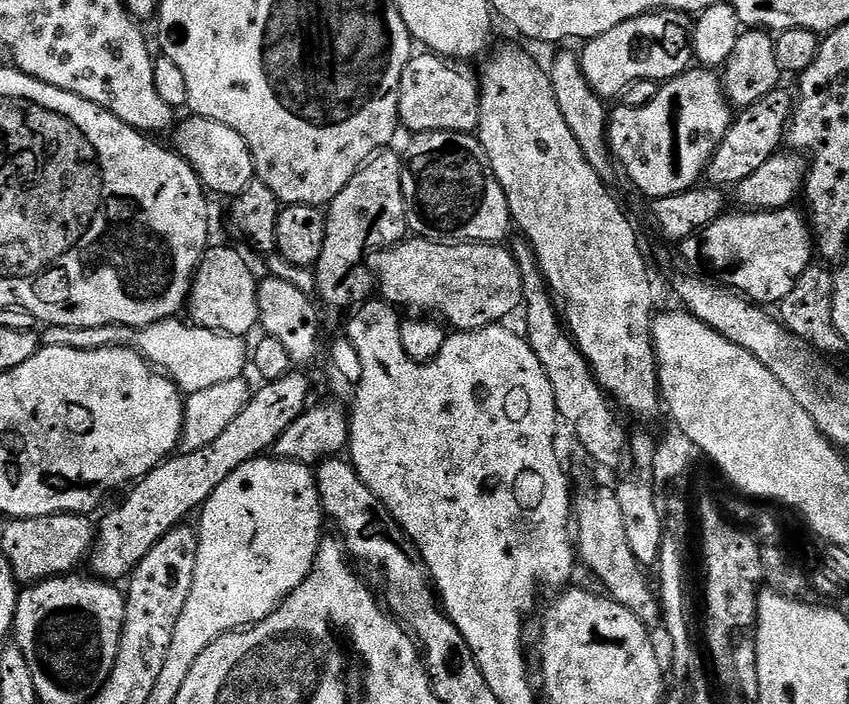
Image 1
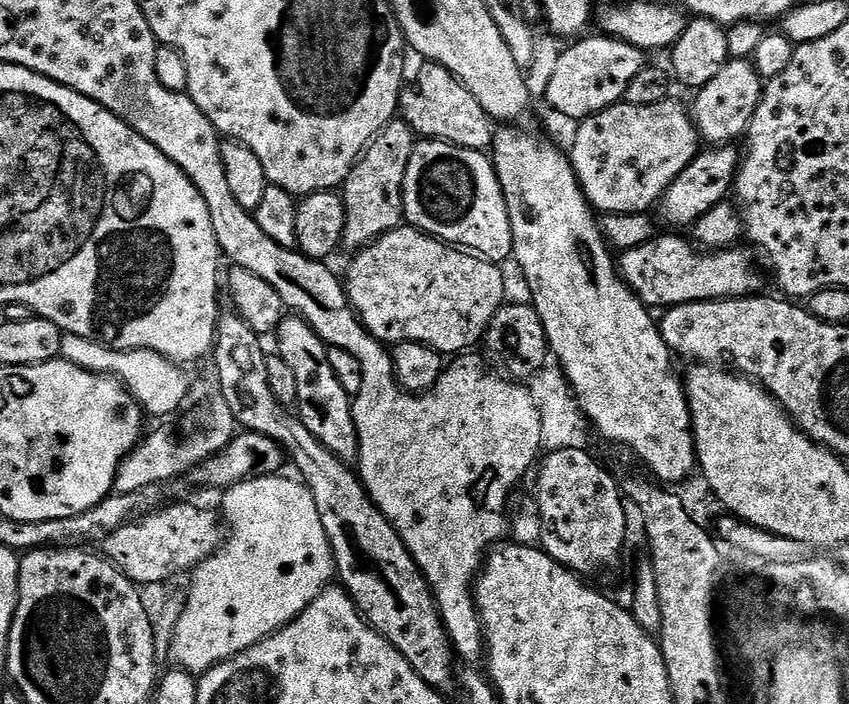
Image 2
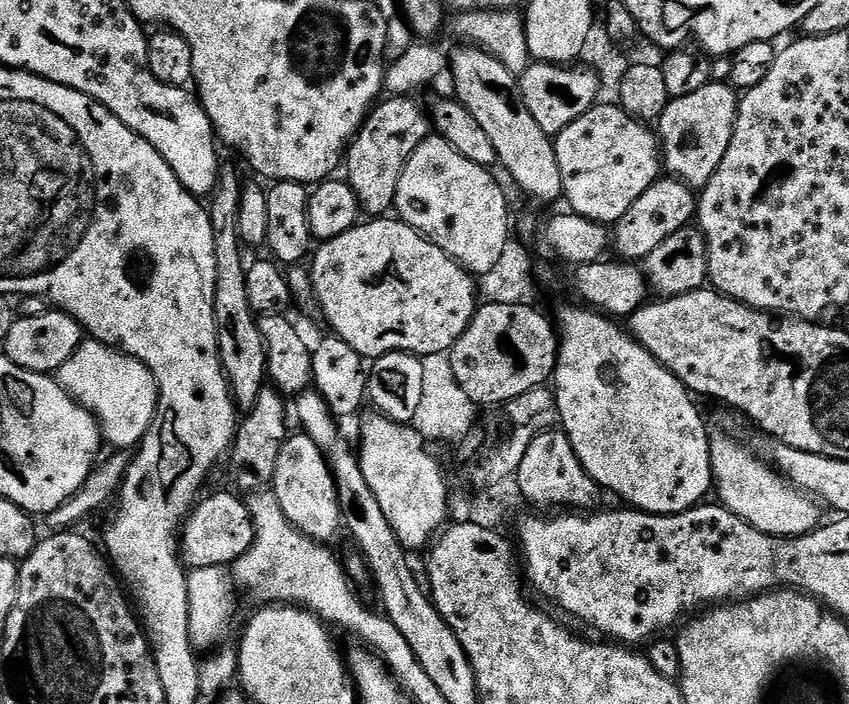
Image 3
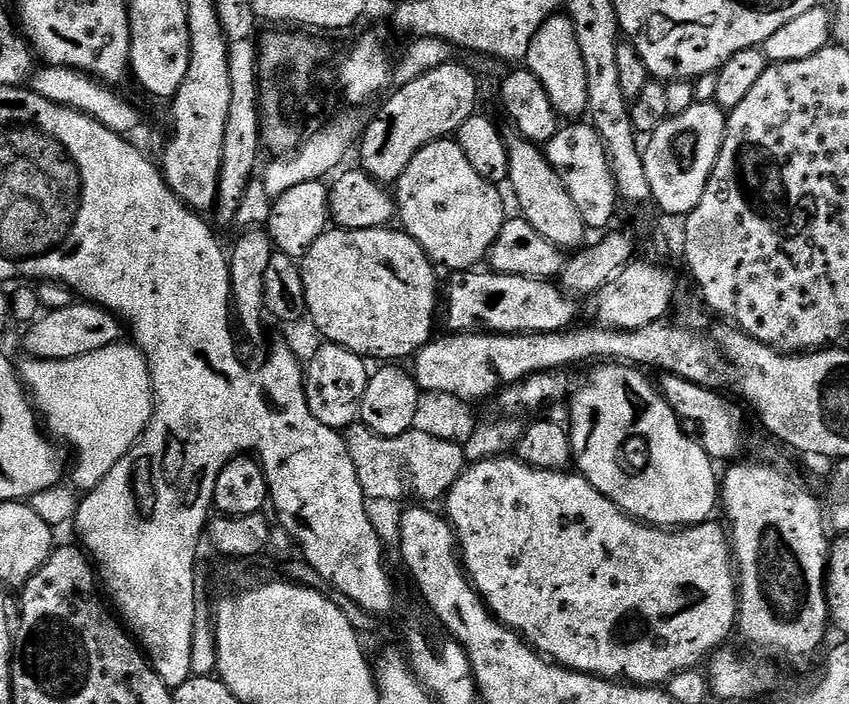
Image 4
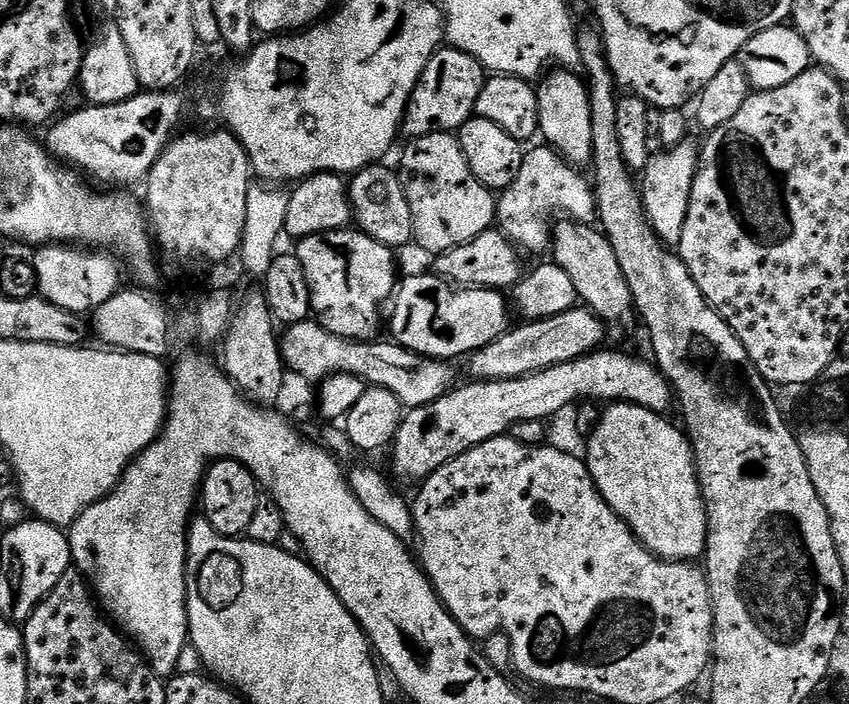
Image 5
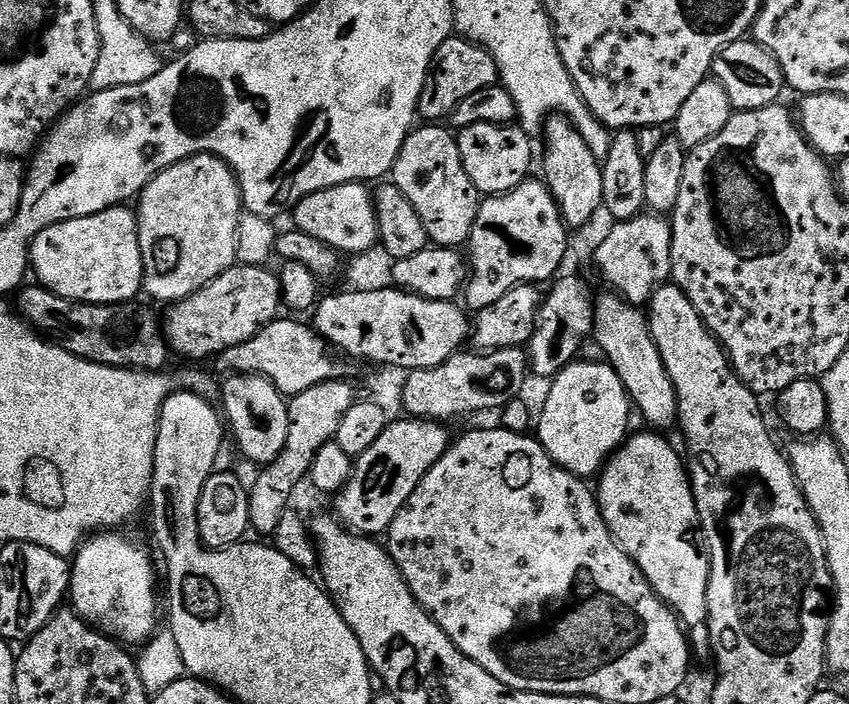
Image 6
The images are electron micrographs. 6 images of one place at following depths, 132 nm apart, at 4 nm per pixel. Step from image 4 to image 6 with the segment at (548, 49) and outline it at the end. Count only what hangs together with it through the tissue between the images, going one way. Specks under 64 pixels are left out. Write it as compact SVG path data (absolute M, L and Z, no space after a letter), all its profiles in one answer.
M553 114L544 122L542 141L544 140L544 173L542 179L547 184L552 197L556 200L556 207L560 209L560 217L564 219L565 225L569 229L575 230L583 224L588 224L592 220L592 215L601 211L604 199L602 198L602 170L601 161L586 146L586 138L578 134L578 130L573 126L572 121L563 114Z

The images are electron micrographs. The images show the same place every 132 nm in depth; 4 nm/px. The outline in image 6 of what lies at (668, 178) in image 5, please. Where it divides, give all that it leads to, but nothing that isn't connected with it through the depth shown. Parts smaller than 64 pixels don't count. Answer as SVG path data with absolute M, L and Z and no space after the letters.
M641 214L611 226L596 248L596 268L616 295L630 304L647 305L656 290L672 280L671 223L660 214Z

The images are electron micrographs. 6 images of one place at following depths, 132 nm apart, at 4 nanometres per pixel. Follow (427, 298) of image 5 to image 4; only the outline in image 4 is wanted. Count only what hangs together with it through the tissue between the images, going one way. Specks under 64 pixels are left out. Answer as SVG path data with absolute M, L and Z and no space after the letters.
M469 270L466 272L457 272L449 275L446 280L446 304L448 300L448 328L447 331L452 334L459 334L462 332L491 332L498 336L518 336L530 332L562 332L573 327L572 324L576 320L576 304L577 301L569 296L560 287L559 283L550 280L535 280L534 278L526 278L525 276L507 276L501 272L493 272L491 270Z

